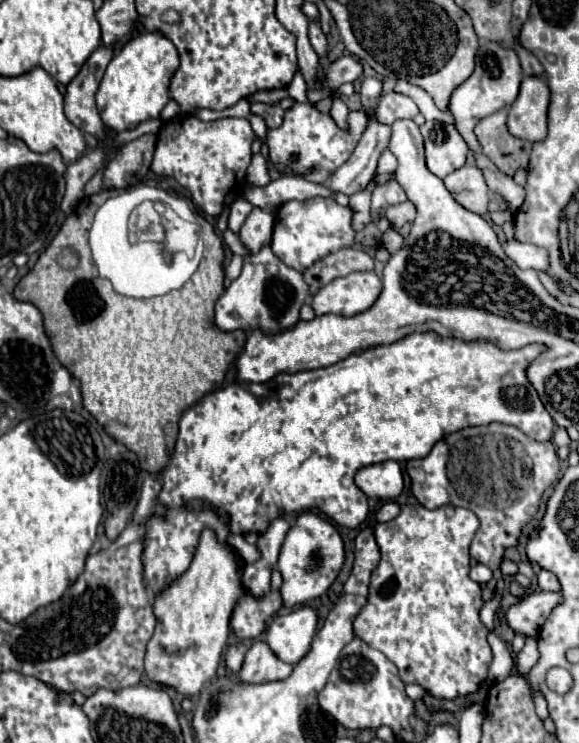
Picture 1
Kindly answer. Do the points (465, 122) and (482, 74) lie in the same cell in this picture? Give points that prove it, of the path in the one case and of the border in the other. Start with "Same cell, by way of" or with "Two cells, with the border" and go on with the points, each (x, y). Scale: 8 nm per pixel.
Same cell, by way of (466, 93)

